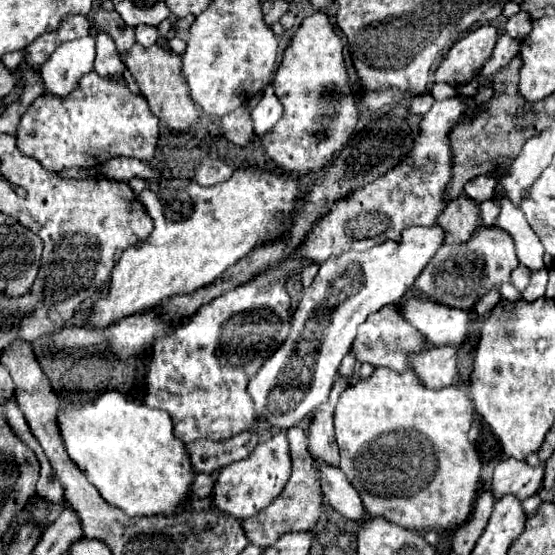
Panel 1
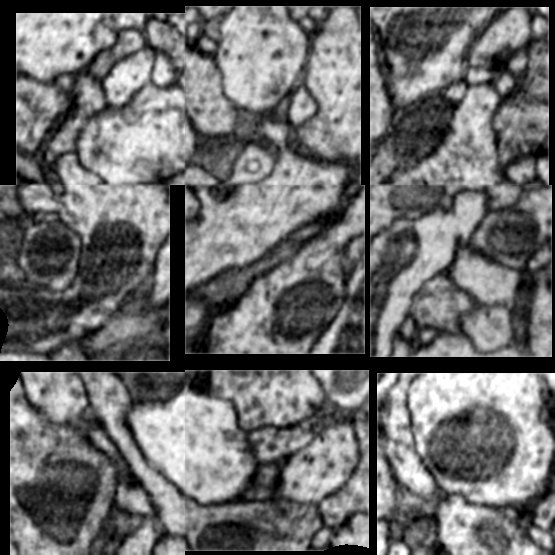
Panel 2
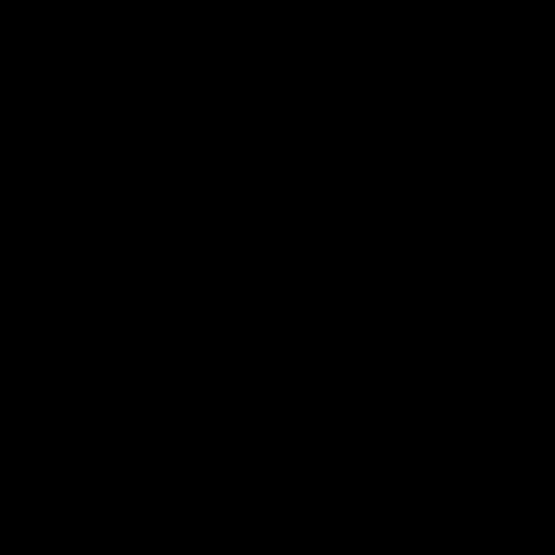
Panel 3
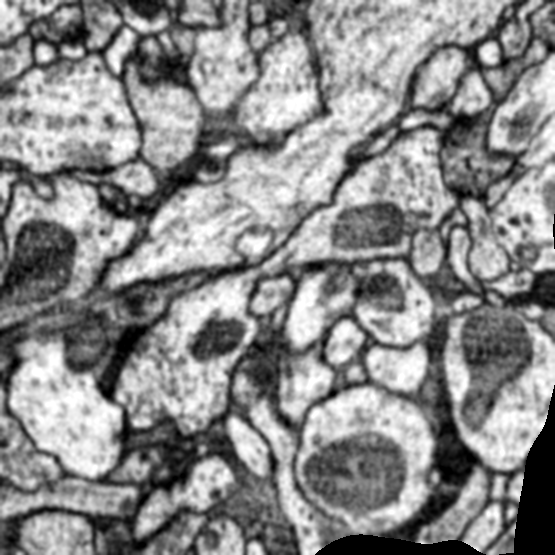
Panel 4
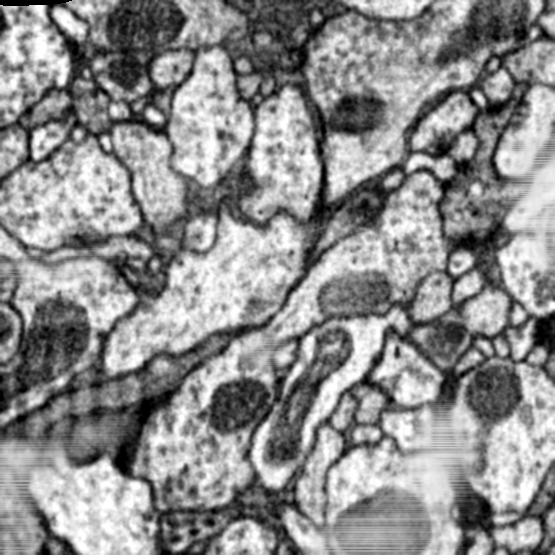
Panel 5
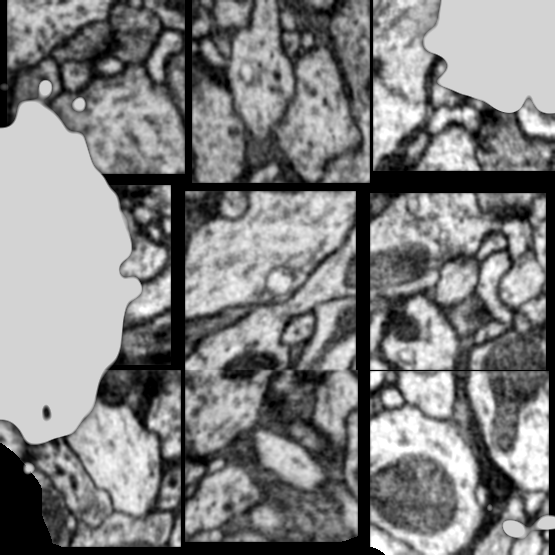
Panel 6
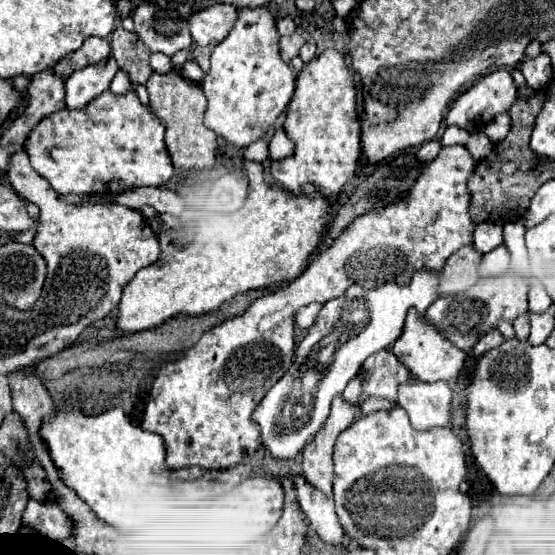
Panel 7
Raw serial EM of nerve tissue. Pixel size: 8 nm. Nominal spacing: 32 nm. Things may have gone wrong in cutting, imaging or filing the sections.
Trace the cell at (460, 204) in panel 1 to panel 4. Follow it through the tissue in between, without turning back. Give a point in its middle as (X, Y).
(429, 252)

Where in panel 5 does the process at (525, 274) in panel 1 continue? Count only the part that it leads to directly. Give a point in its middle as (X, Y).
(501, 345)

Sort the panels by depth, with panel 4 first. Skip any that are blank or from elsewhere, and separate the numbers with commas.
4, 6, 5, 7, 2, 1

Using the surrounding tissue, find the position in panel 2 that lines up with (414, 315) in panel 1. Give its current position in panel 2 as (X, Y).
(469, 278)

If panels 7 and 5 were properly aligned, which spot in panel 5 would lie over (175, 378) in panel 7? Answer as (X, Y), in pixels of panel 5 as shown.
(160, 423)

